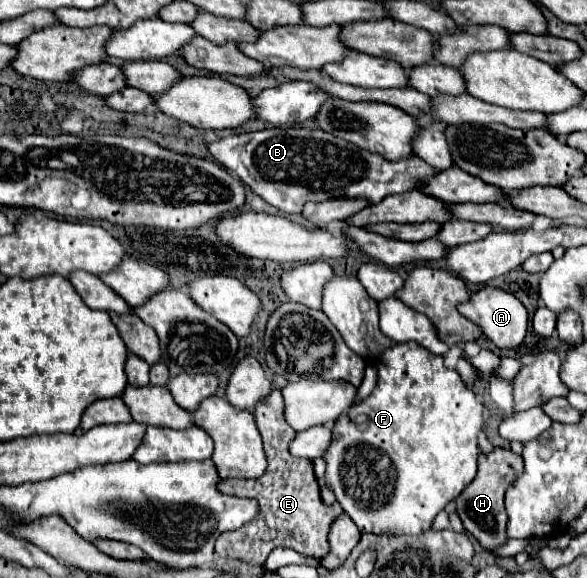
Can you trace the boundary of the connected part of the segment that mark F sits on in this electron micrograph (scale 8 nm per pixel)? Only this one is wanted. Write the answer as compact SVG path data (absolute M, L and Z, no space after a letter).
M413 341L397 343L391 349L387 349L387 353L383 353L379 363L375 365L375 369L377 369L377 385L371 391L371 395L367 399L363 399L361 403L353 405L347 413L343 413L343 417L335 419L335 425L331 429L331 433L333 433L331 447L327 449L327 453L323 457L325 463L327 463L327 469L325 469L325 475L319 479L319 485L321 487L327 485L335 493L343 513L347 513L361 531L367 531L367 533L409 533L409 535L419 535L419 533L431 529L431 523L433 523L435 515L439 511L443 511L445 505L449 501L453 501L475 479L477 457L479 457L477 433L483 429L483 419L481 419L483 403L463 383L463 379L459 377L459 373L455 369L445 367L443 357L433 355L431 351L427 351L425 347L421 347L419 343L413 343Z

